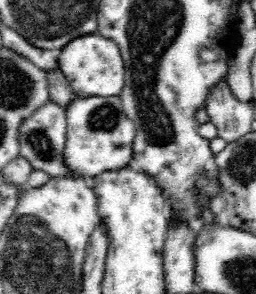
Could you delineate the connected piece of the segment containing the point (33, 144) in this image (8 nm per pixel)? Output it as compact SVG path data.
M48 101L43 108L39 108L31 118L27 118L23 122L20 129L20 146L21 155L27 158L35 170L41 170L45 174L49 174L51 178L81 178L92 186L92 178L75 173L69 165L67 165L67 157L65 157L66 139L67 139L67 115L66 111L54 102Z

